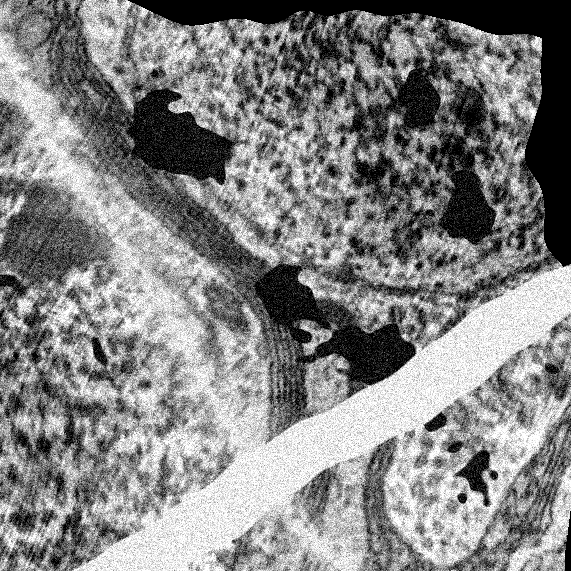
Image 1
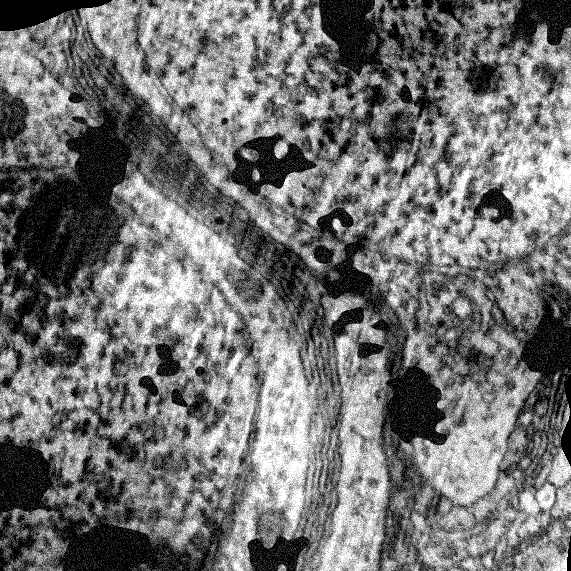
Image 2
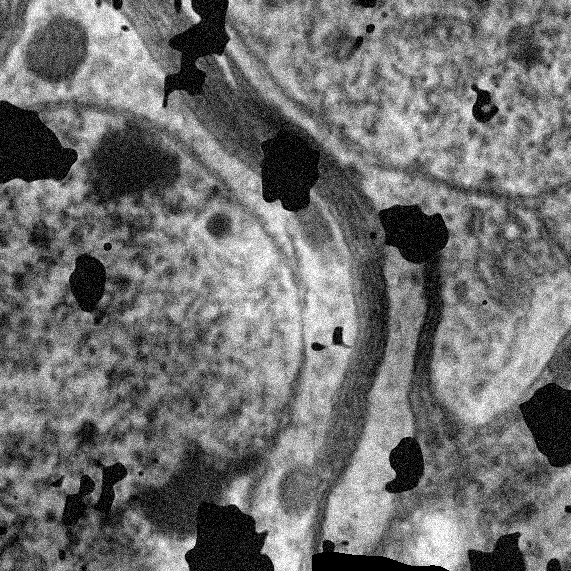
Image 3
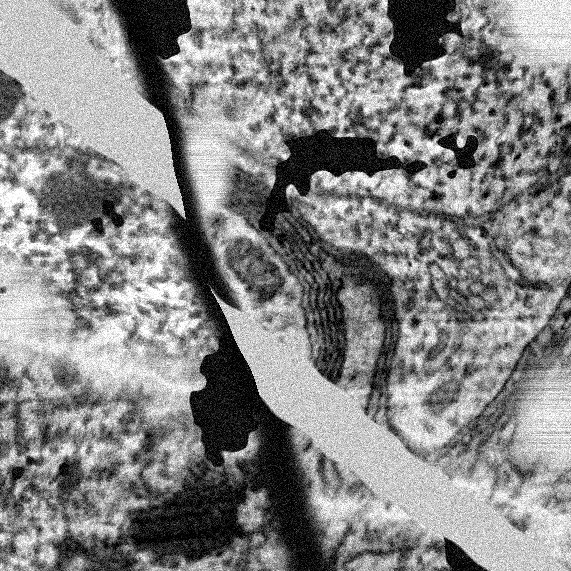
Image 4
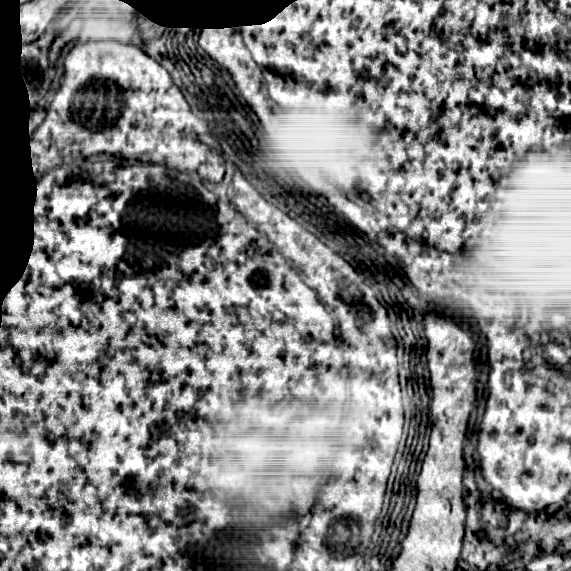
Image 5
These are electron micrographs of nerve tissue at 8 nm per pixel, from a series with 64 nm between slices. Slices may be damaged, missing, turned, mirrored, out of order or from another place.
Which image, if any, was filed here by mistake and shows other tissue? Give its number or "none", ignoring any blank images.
none

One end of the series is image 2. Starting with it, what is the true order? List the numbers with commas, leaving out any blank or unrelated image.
2, 1, 5, 3, 4

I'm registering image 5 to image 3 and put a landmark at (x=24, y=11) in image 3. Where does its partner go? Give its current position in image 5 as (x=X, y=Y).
(x=64, y=65)

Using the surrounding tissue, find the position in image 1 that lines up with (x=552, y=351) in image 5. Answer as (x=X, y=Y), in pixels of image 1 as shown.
(x=455, y=409)

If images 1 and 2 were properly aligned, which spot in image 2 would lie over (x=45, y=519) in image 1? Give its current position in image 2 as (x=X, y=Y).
(x=70, y=497)

